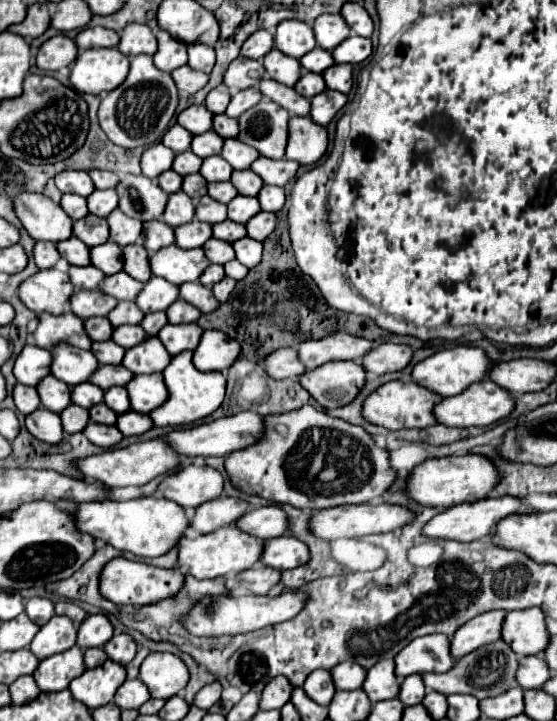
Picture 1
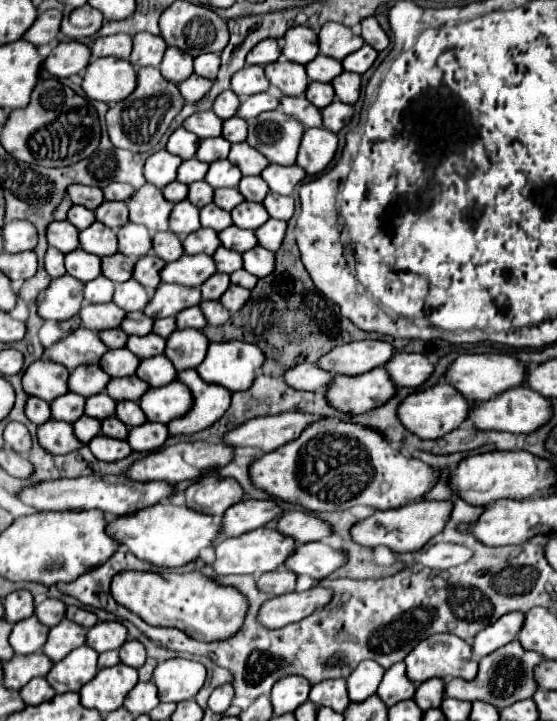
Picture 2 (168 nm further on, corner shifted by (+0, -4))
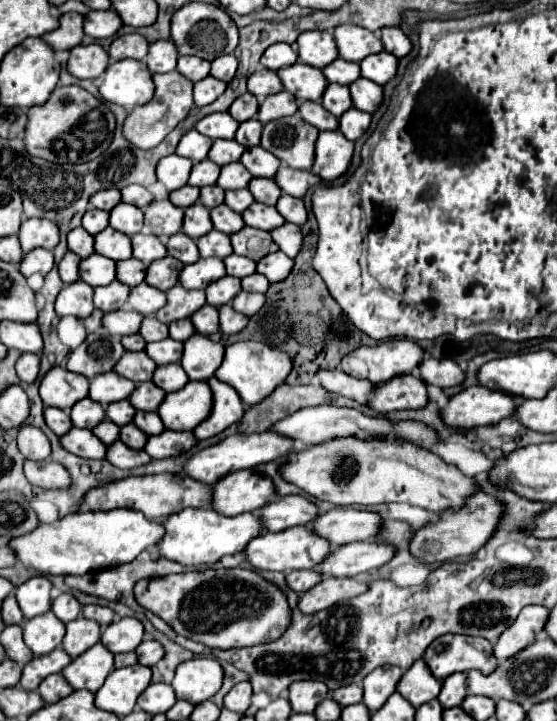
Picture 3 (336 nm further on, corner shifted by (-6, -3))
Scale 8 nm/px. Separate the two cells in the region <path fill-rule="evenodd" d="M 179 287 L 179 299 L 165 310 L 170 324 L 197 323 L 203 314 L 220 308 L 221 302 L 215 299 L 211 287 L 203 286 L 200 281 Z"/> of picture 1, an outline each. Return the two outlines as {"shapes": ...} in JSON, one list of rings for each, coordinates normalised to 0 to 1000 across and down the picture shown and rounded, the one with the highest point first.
{"shapes":[[[[359,390],[325,394],[321,398],[321,415],[346,422],[364,436],[395,427],[397,419],[386,415],[379,398],[364,397]]],[[[327,415],[316,416],[296,431],[303,448],[311,451],[354,448],[357,441],[364,438],[364,434],[355,427]]]]}

